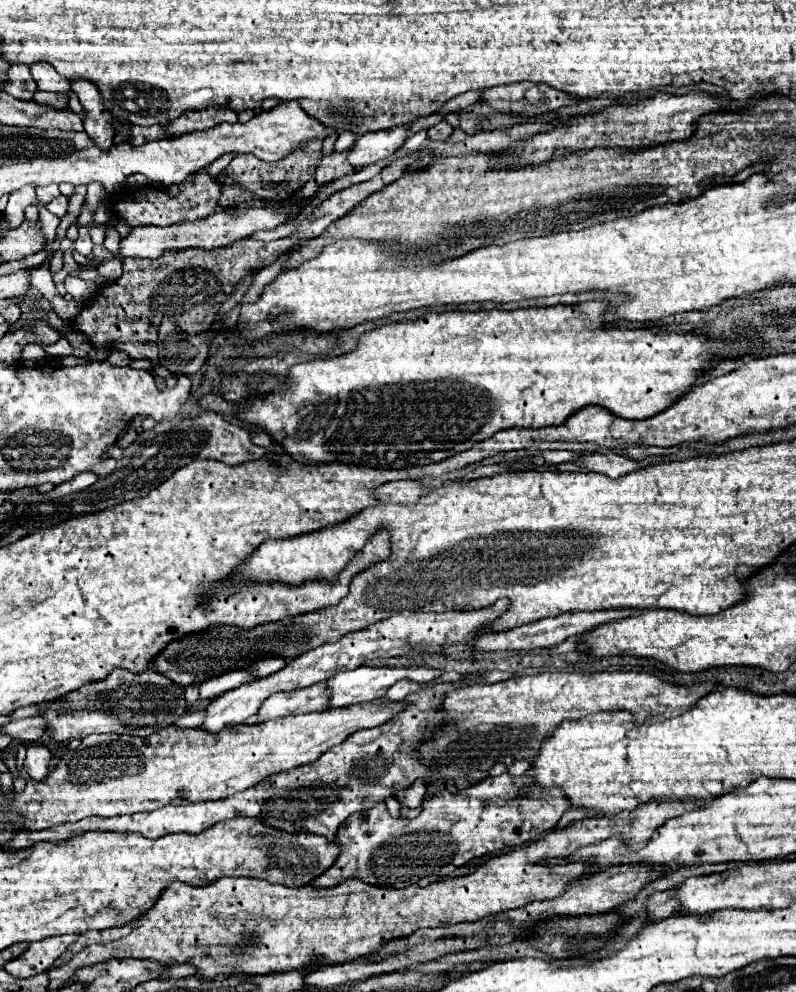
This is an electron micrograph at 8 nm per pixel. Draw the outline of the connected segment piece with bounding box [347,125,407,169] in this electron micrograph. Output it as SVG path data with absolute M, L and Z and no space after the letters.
M405 125L387 129L387 131L365 133L365 135L357 137L355 145L349 149L347 161L357 169L383 161L405 143L405 133L407 133Z

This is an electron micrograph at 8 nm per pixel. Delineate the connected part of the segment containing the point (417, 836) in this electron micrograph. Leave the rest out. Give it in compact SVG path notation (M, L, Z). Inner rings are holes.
M503 773L499 777L487 777L461 793L443 791L439 795L425 795L421 807L423 811L407 821L391 817L385 803L351 815L341 825L341 831L337 831L339 859L323 875L313 879L311 885L335 887L351 877L393 889L429 885L431 881L451 875L455 867L475 857L535 841L541 833L555 827L569 809L569 801L561 789L541 791L535 785L529 789L529 795L521 797L517 779Z

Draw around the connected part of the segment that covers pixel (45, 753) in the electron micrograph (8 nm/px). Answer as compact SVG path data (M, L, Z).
M33 743L27 747L27 759L25 759L25 771L29 773L31 779L41 781L47 777L49 773L49 761L51 761L51 753L45 745L41 743Z

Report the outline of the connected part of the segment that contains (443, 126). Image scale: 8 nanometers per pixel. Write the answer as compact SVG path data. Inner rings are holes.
M441 121L441 123L433 125L433 127L429 127L427 135L429 135L429 139L441 139L441 141L445 141L451 135L451 125L445 123L445 121Z

